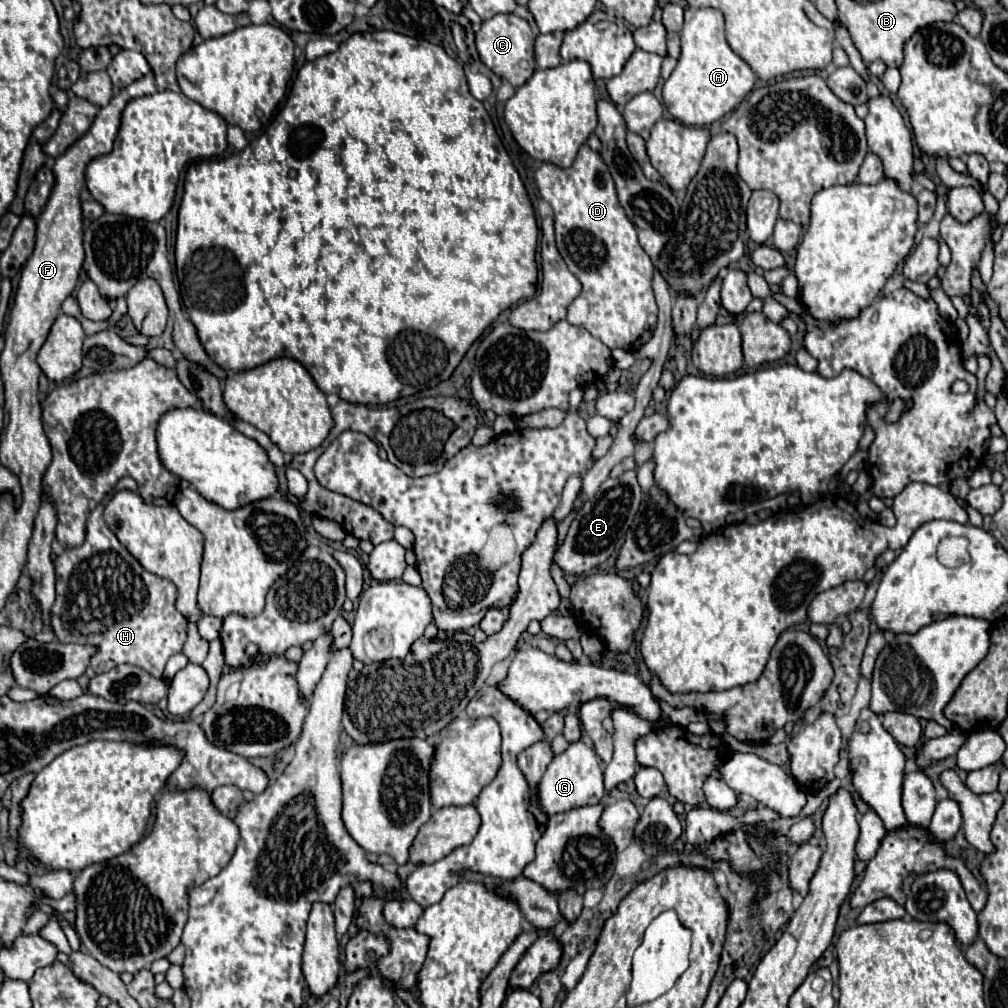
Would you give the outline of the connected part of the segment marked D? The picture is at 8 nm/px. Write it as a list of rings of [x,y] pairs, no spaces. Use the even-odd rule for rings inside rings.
[[[583,143],[577,153],[577,159],[573,161],[569,169],[561,169],[553,163],[543,163],[535,171],[535,183],[539,187],[541,197],[553,207],[557,249],[563,261],[567,263],[569,271],[583,285],[579,297],[573,299],[571,305],[567,307],[567,321],[587,329],[593,337],[597,337],[609,349],[619,347],[619,349],[635,353],[645,341],[649,341],[657,323],[657,303],[655,303],[653,287],[651,287],[653,263],[649,255],[641,249],[637,241],[637,231],[619,205],[615,185],[607,165],[603,163],[599,153],[595,153],[587,143]]]

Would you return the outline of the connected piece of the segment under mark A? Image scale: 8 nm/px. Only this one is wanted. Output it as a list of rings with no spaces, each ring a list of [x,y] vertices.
[[[713,7],[685,9],[685,25],[681,29],[681,57],[671,77],[663,85],[663,101],[667,111],[685,125],[709,127],[713,121],[731,113],[755,85],[753,69],[729,47],[725,39],[723,13]]]

